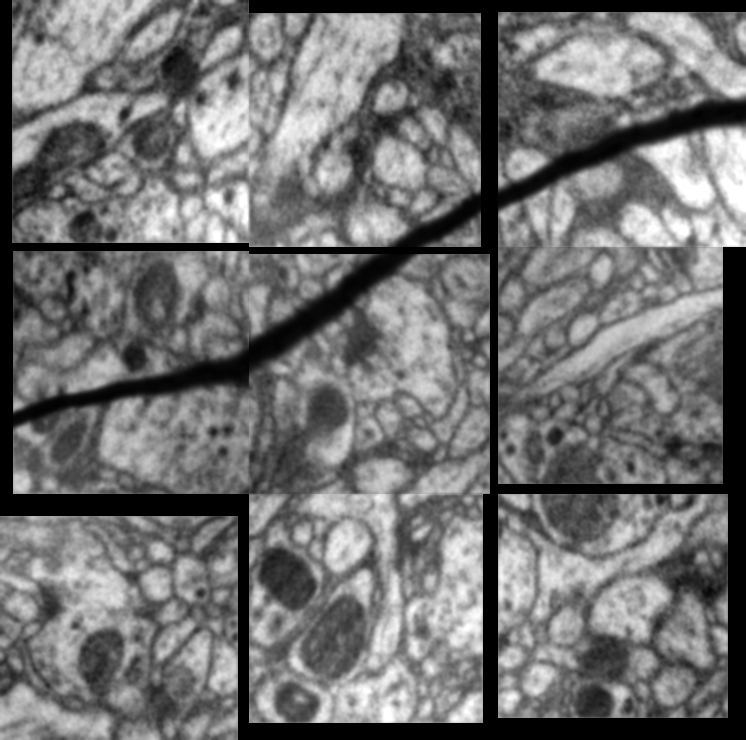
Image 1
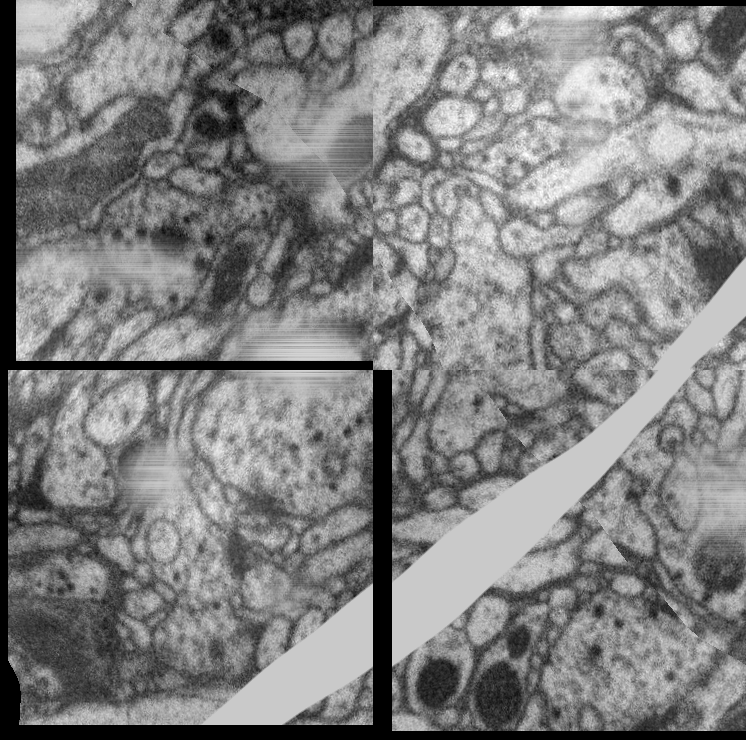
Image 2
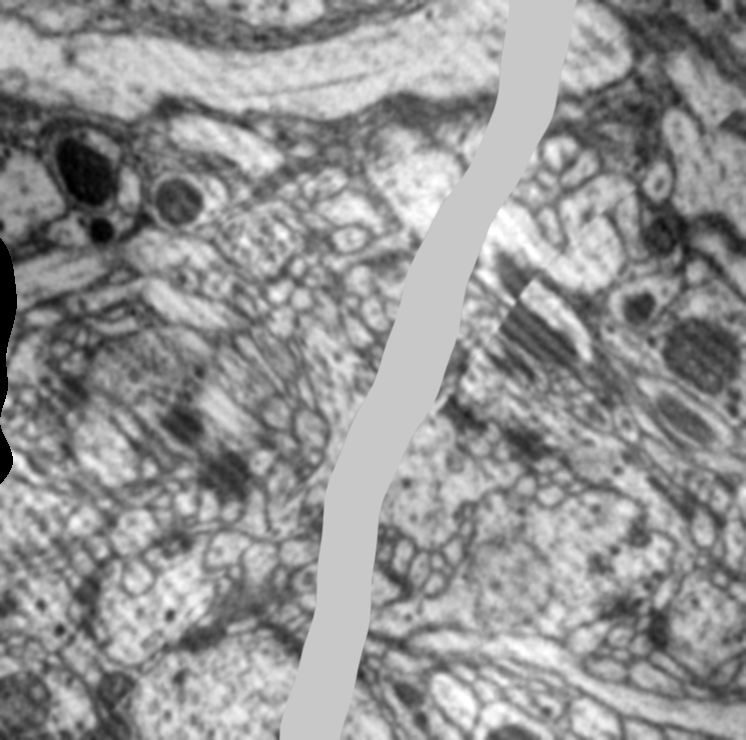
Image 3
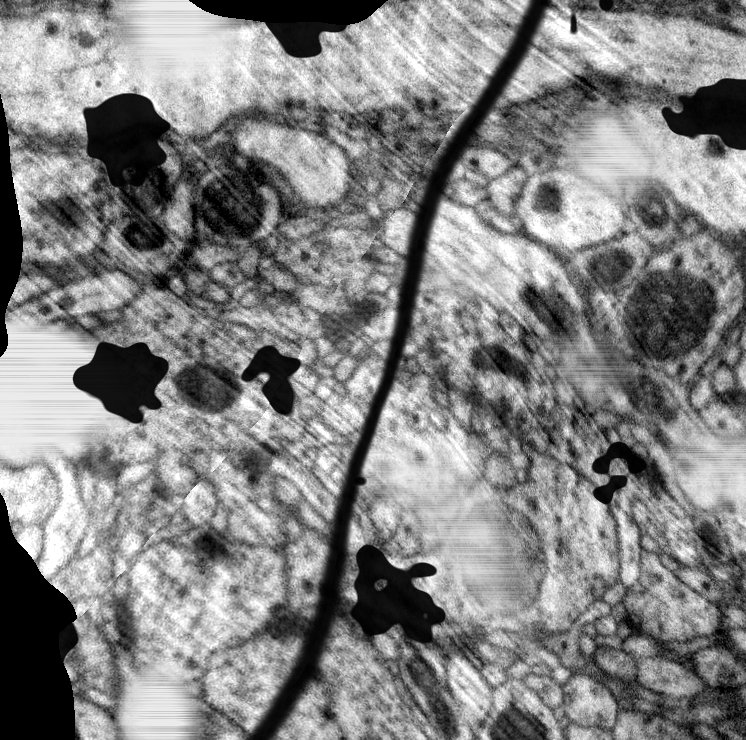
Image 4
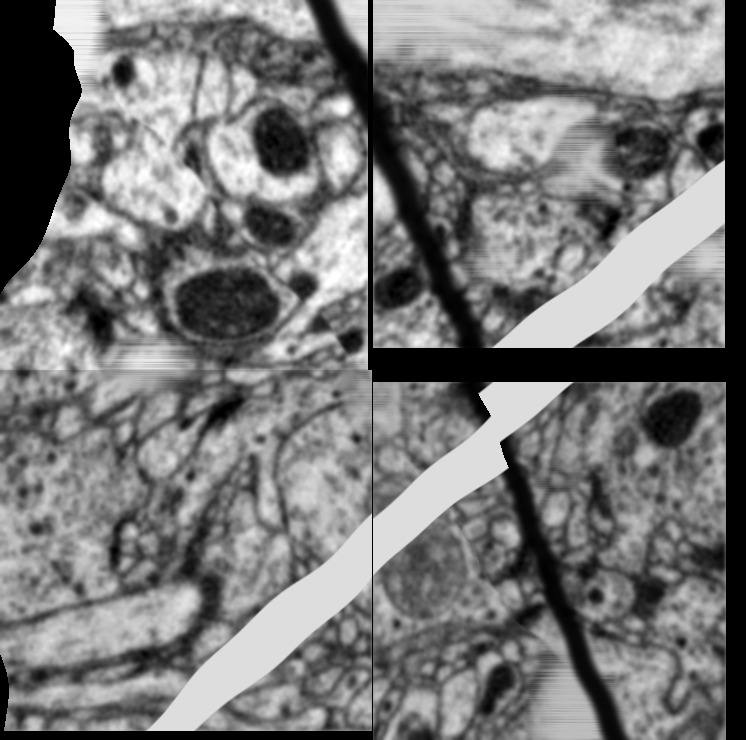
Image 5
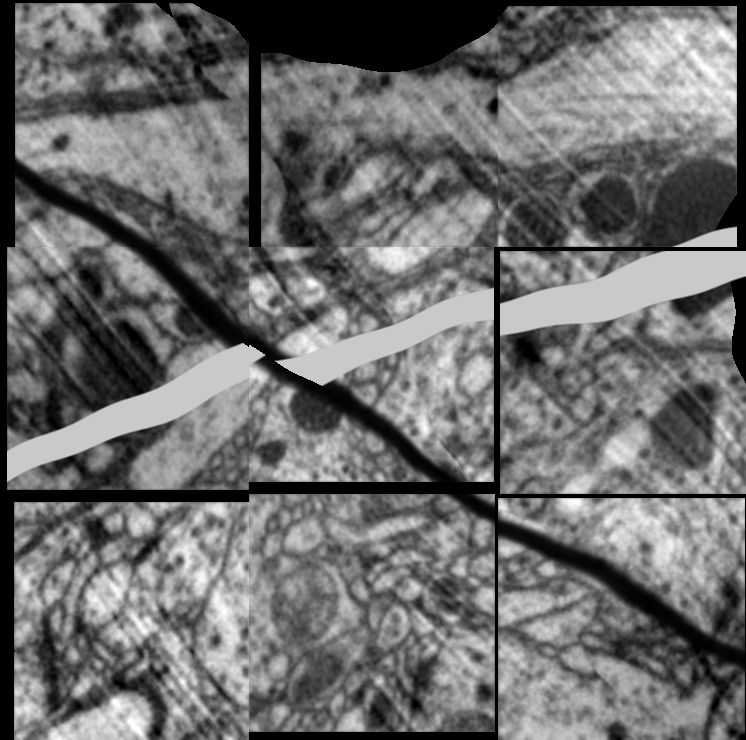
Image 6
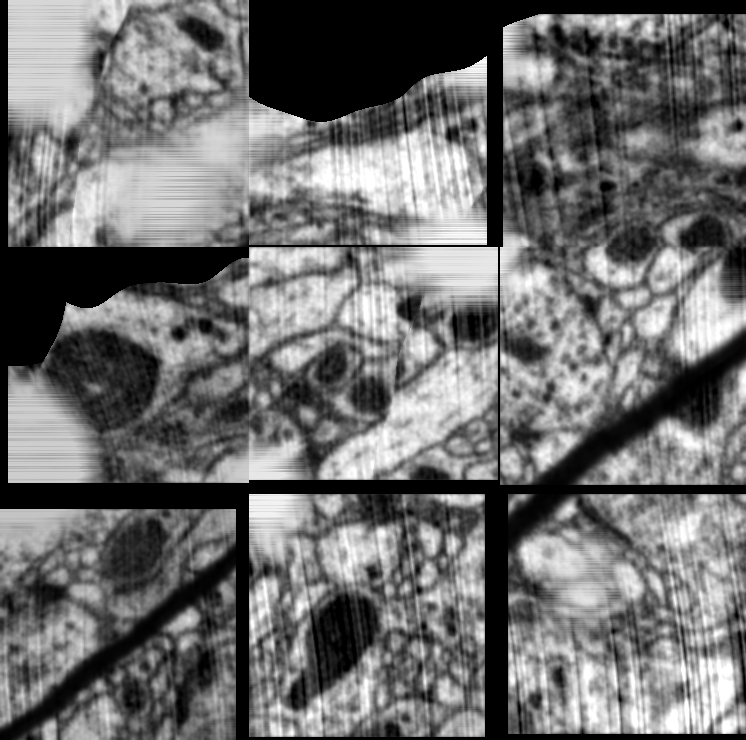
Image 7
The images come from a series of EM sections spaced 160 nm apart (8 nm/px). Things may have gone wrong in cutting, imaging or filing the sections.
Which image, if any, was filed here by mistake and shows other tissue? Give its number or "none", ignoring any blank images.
none

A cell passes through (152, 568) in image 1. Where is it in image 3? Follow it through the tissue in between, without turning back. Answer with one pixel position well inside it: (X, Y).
(639, 674)

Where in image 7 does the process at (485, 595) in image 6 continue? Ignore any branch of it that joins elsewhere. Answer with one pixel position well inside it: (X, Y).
(551, 556)

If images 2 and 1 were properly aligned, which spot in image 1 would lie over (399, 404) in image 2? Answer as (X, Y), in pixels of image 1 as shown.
(297, 389)

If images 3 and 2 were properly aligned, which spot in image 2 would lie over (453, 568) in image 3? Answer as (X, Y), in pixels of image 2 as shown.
(433, 474)

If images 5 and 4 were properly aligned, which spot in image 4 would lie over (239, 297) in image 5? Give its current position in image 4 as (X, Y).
(655, 310)

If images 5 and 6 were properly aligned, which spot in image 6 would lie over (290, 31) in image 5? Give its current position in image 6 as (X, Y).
(193, 205)

